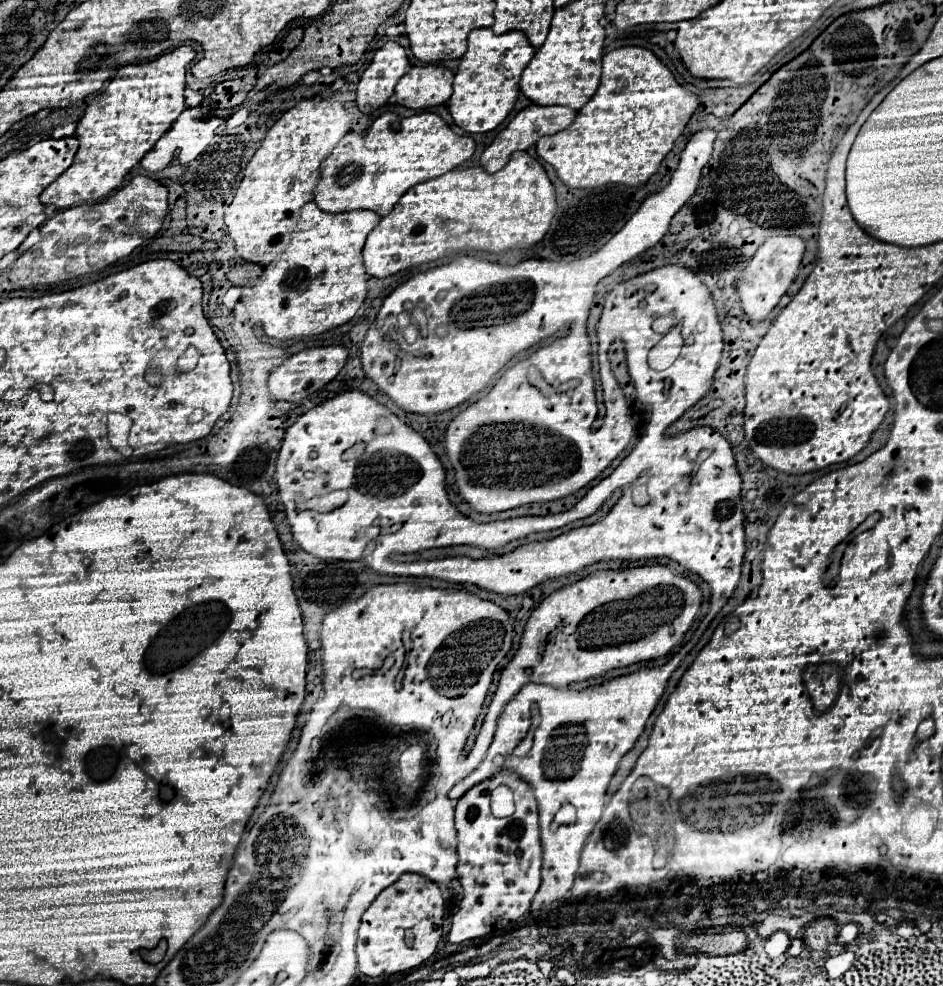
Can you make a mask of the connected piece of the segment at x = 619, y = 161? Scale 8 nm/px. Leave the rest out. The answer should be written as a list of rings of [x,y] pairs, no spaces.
[[[618,47],[604,55],[602,59],[602,79],[594,97],[578,111],[576,121],[550,137],[542,137],[536,143],[536,153],[550,163],[560,181],[568,187],[600,187],[606,183],[622,183],[630,187],[644,185],[656,171],[662,159],[674,147],[674,141],[682,135],[686,123],[698,107],[698,97],[684,89],[670,69],[648,49],[644,47]]]

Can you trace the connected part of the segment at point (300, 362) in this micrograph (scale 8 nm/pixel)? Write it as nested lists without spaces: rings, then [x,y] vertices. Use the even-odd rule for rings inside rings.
[[[344,345],[304,349],[296,355],[292,355],[290,359],[286,359],[280,367],[276,367],[270,373],[270,379],[268,379],[270,395],[274,399],[282,399],[282,401],[300,401],[300,399],[316,393],[318,389],[322,389],[328,381],[332,381],[338,375],[338,371],[344,367],[346,359],[348,359],[348,349]]]

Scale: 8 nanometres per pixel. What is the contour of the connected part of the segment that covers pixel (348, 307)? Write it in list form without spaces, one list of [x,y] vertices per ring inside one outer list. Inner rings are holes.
[[[310,201],[302,207],[290,245],[274,263],[260,267],[244,261],[236,255],[230,237],[224,237],[218,243],[214,257],[222,263],[226,277],[234,285],[264,283],[266,293],[260,311],[266,315],[260,315],[260,321],[268,337],[290,339],[318,335],[350,321],[364,303],[368,293],[368,273],[362,261],[362,247],[368,233],[378,223],[380,215],[372,211],[348,211],[336,215],[318,209],[318,205]]]

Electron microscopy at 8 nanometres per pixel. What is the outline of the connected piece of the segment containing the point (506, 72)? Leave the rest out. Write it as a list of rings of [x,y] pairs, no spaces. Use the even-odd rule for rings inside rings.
[[[490,27],[474,29],[468,35],[468,51],[460,59],[454,79],[454,93],[448,99],[448,109],[454,123],[466,133],[486,133],[496,129],[514,109],[520,91],[520,75],[532,57],[534,47],[520,31],[496,35]]]

